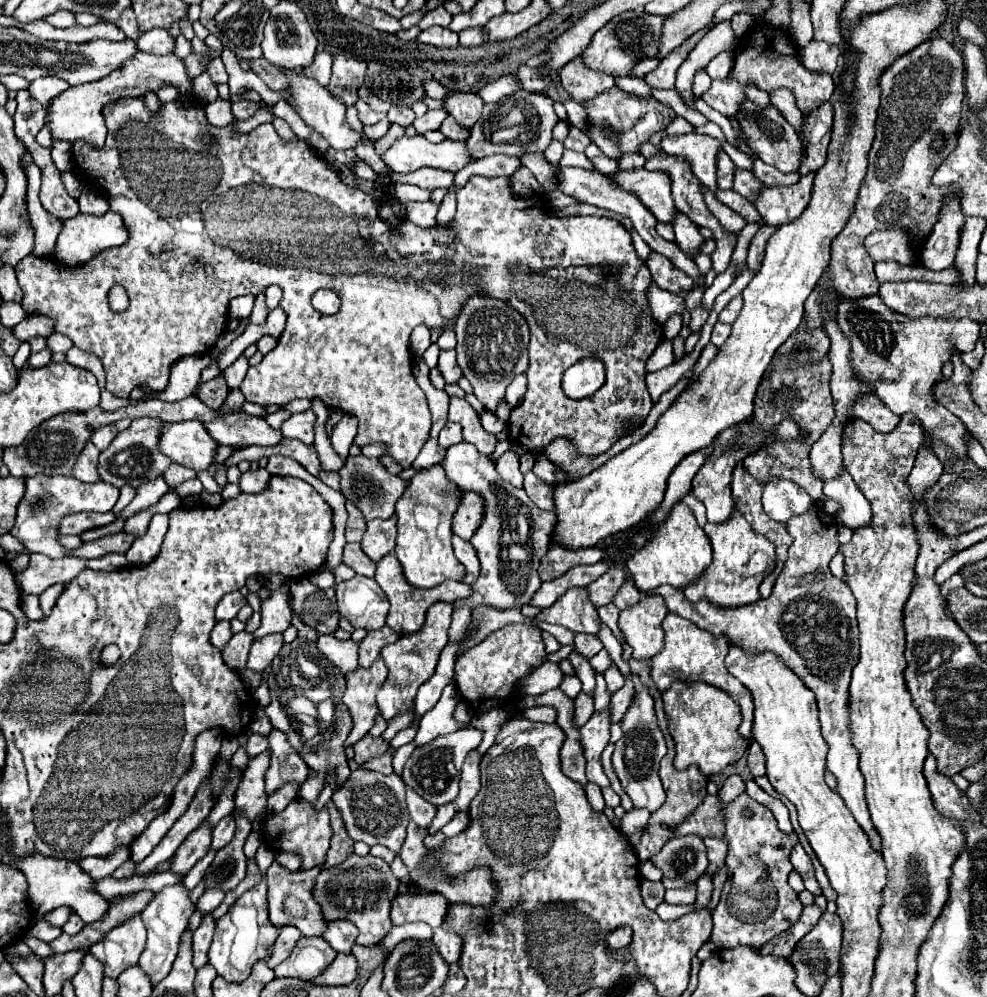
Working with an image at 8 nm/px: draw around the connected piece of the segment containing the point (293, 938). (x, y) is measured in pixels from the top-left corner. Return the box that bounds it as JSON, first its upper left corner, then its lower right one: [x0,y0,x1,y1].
[266,927,300,969]

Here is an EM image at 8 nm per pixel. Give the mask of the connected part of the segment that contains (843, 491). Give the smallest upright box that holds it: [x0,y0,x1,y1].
[824,467,872,529]

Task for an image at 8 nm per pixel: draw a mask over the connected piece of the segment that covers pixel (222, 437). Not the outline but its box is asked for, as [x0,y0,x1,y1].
[204,413,282,447]

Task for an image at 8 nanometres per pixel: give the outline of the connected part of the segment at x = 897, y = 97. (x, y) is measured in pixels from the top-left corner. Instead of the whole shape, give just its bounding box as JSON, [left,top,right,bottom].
[828,39,964,303]

